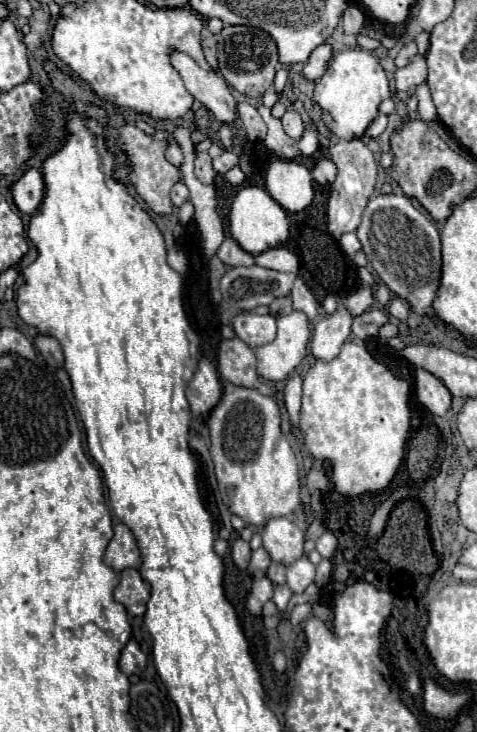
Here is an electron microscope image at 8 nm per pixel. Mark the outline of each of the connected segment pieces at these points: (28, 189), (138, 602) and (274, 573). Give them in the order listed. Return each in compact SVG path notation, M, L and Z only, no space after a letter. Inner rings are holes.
M27 168L19 180L11 184L11 196L15 206L25 212L33 214L37 204L41 204L41 174L35 168Z
M127 568L121 572L121 582L115 588L115 600L125 606L129 616L143 616L149 600L149 586L141 578L139 570Z
M271 564L267 570L267 578L273 582L273 586L281 586L285 584L285 568L281 564Z

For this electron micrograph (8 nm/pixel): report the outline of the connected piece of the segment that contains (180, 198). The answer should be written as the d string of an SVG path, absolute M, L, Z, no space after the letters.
M175 182L175 186L171 188L171 200L173 204L179 208L187 202L187 196L189 196L189 188L185 186L185 182Z

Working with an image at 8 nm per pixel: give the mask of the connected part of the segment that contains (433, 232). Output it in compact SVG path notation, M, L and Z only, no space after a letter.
M377 194L367 202L363 210L363 222L357 228L357 238L363 246L363 252L367 254L369 264L375 268L381 280L415 312L433 314L431 302L441 278L441 244L439 244L439 232L432 218L421 208L415 208L411 199L404 194Z

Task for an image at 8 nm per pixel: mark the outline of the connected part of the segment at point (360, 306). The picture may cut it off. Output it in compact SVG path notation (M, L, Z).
M361 284L357 290L353 290L347 298L345 298L345 304L347 308L353 312L353 316L359 316L363 312L367 312L371 306L373 306L375 298L373 298L373 290L371 286L365 286Z

